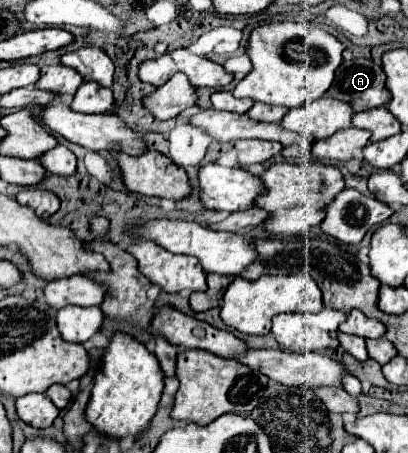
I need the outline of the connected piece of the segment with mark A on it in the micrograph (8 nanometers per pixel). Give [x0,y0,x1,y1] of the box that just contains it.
[327,59,391,111]

